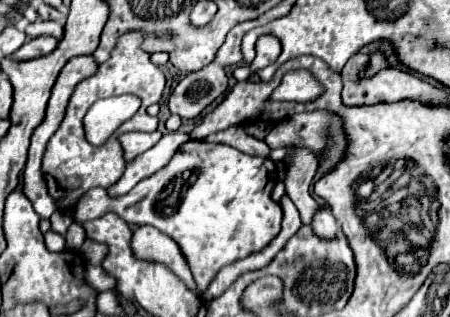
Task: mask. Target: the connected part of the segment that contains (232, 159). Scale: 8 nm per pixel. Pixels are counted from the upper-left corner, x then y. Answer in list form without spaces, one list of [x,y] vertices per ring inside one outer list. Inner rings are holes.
[[[186,141],[164,169],[142,179],[126,195],[114,199],[104,189],[91,189],[72,213],[83,223],[116,211],[126,223],[152,225],[170,235],[188,261],[196,289],[204,293],[224,265],[264,249],[278,235],[282,207],[270,197],[274,183],[276,165],[266,157],[246,155],[222,143]]]

